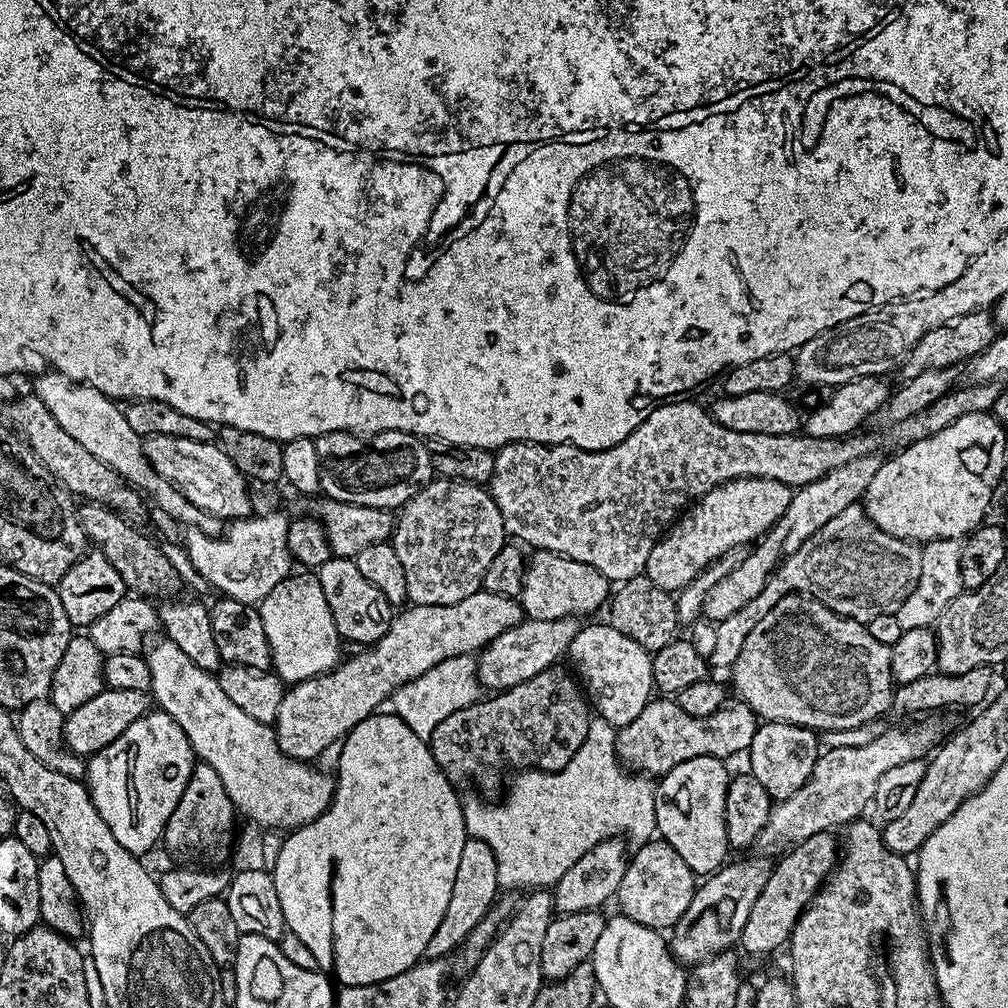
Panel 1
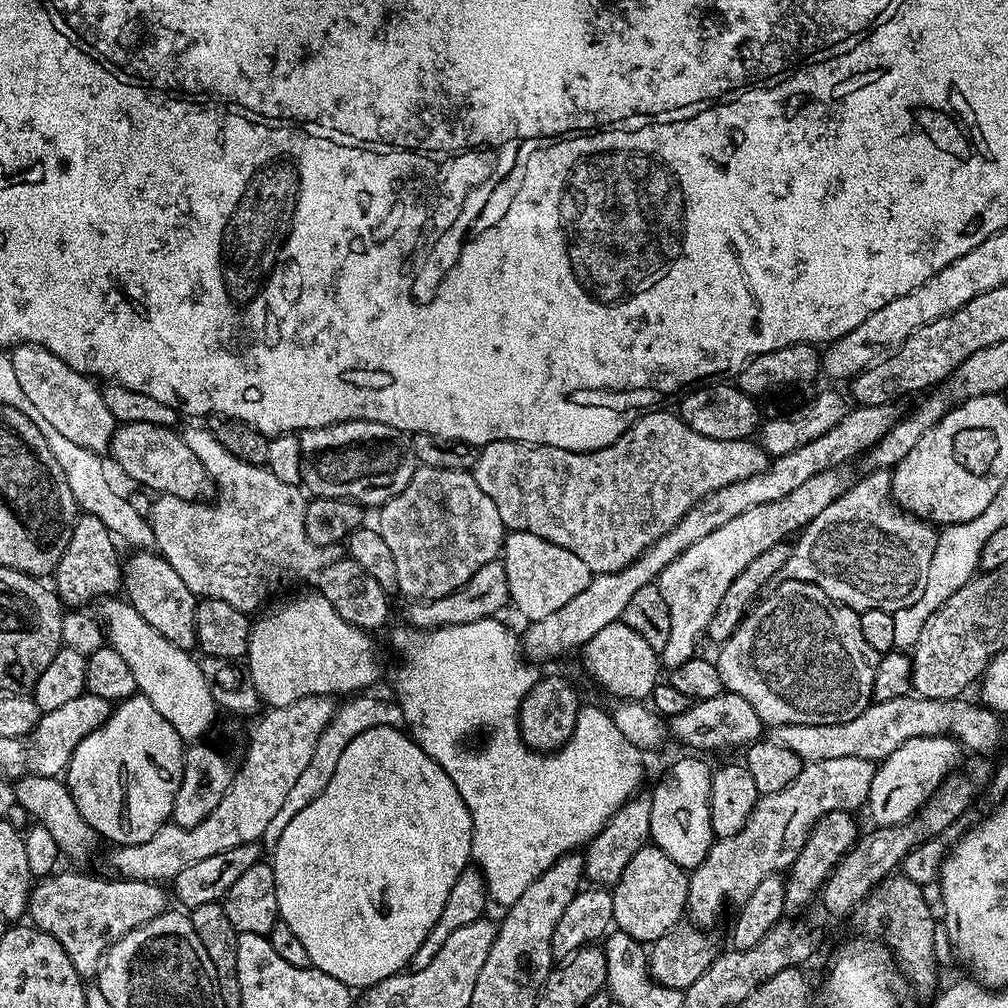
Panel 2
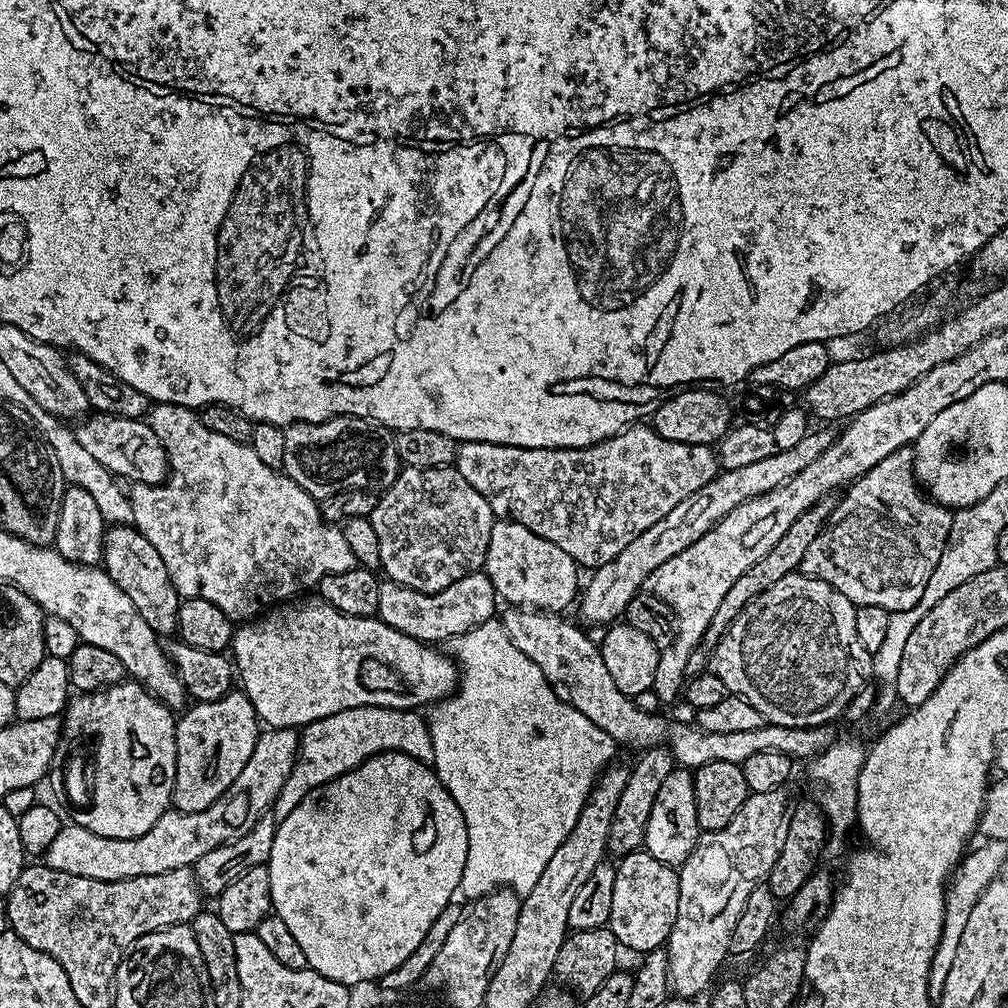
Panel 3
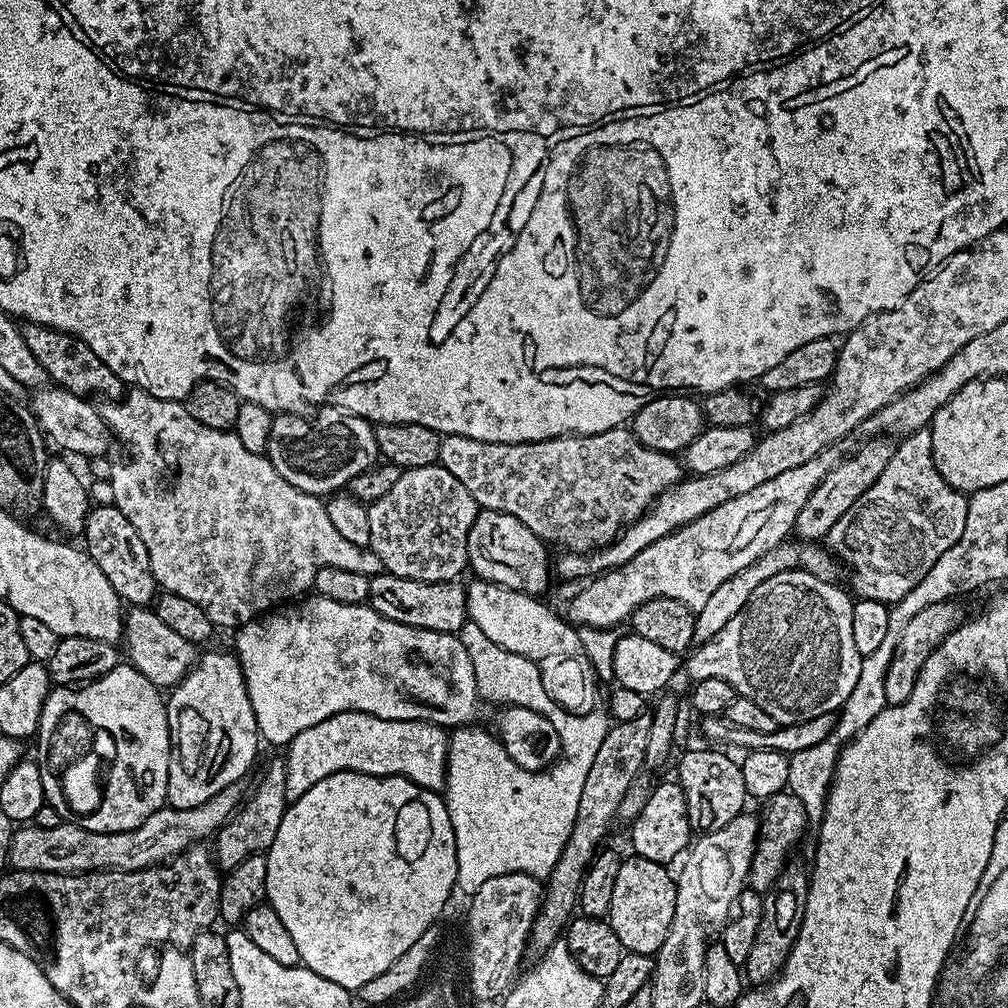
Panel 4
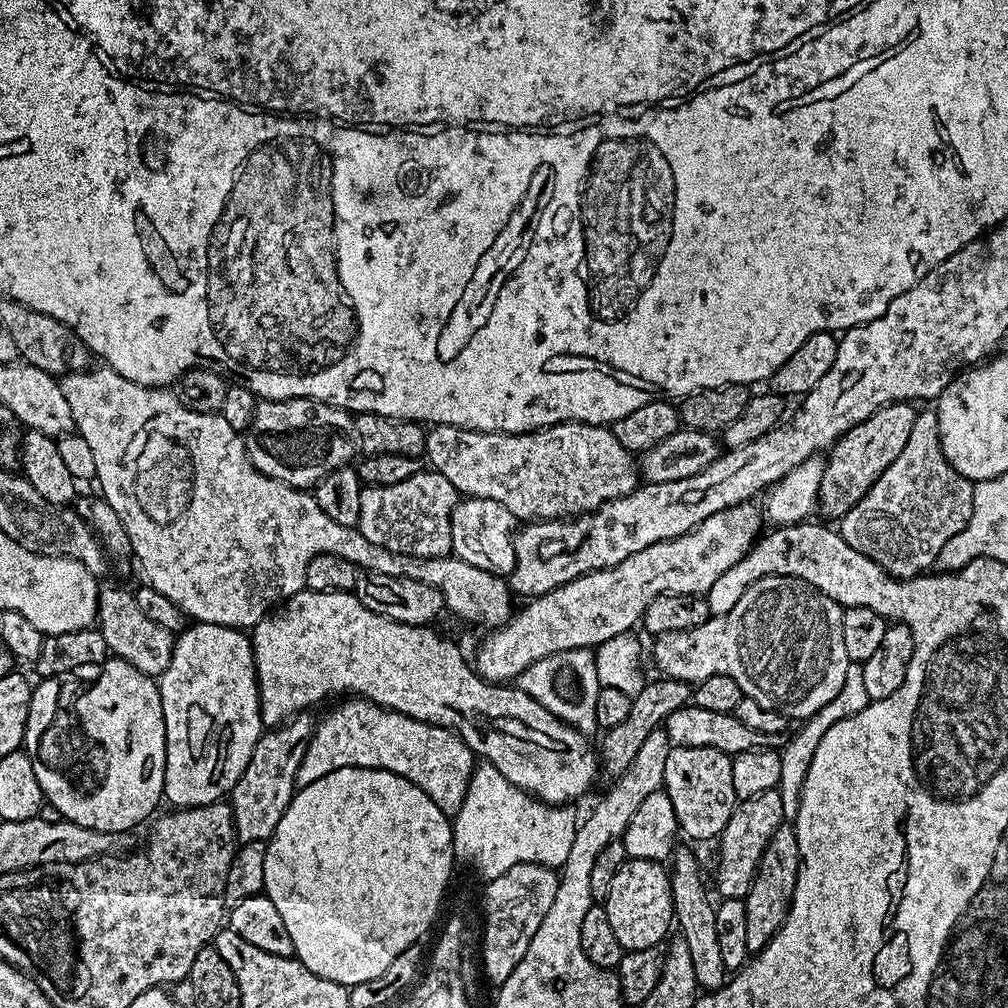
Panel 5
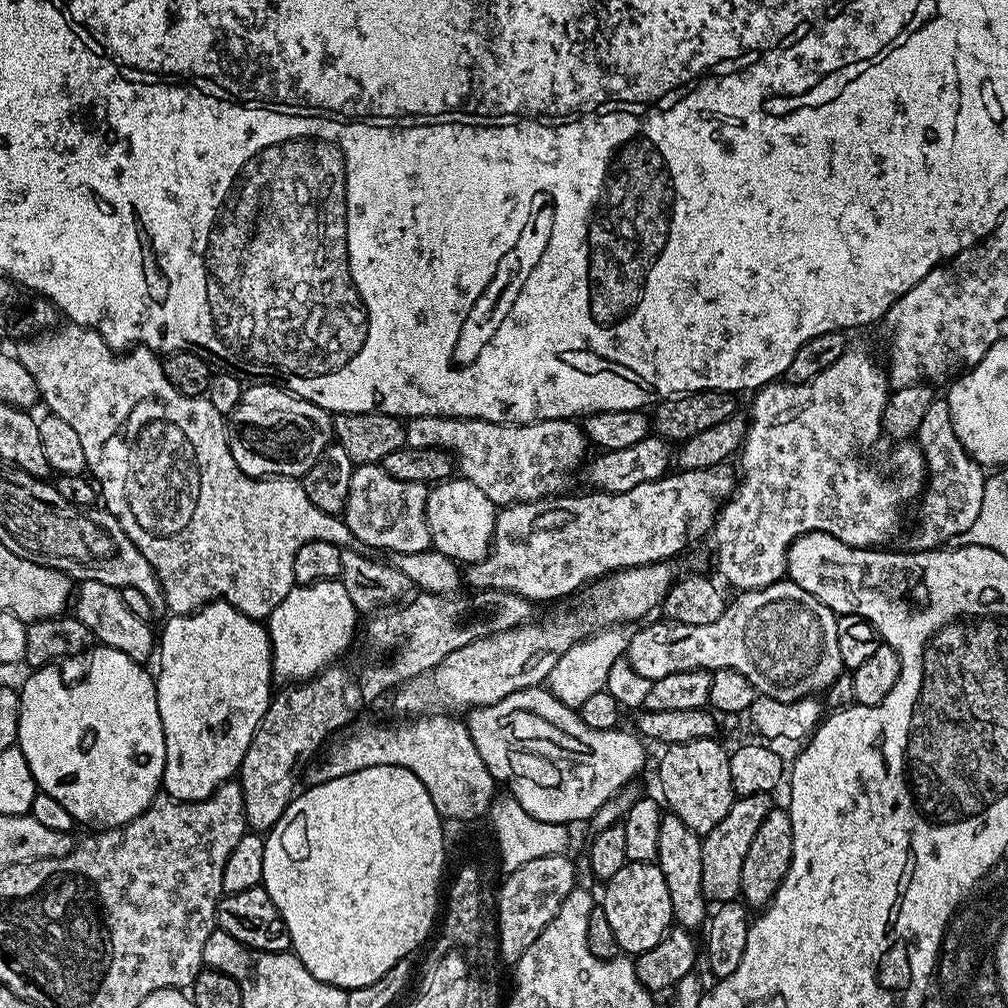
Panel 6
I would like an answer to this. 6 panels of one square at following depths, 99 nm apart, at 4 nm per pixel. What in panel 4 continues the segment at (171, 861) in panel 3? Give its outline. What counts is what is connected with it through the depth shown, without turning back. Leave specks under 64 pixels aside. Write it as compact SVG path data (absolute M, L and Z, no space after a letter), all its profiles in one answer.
M239 783L226 786L214 798L193 808L160 808L142 826L121 832L95 832L76 824L62 822L58 826L38 828L20 826L13 831L8 864L17 872L133 872L171 862L187 848L215 837L223 824L233 819L242 803Z

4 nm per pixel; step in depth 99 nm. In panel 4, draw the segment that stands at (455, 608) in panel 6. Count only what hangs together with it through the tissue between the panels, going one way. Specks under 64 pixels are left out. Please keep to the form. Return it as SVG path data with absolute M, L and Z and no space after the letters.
M277 758L272 760L264 768L264 781L257 786L252 792L252 797L245 799L238 809L238 815L229 820L228 823L220 827L219 832L214 837L214 859L216 867L221 873L234 870L234 866L239 866L240 863L246 862L246 858L251 856L259 856L267 853L269 846L274 842L274 838L278 838L278 826L282 826L282 818L284 811L288 808L290 801L286 798L286 770L284 769L283 759Z

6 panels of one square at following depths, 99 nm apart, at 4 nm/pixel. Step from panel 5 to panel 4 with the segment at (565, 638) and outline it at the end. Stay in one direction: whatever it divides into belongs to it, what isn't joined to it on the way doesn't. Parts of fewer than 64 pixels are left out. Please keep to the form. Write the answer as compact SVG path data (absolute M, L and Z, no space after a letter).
M836 446L822 450L817 456L810 458L810 462L802 462L802 466L793 466L791 470L770 478L770 482L762 482L762 486L746 490L746 494L730 496L726 502L722 502L722 506L702 514L697 520L683 524L670 535L658 538L658 542L646 546L646 550L642 550L633 560L626 562L623 568L614 568L589 579L585 583L589 584L569 602L567 619L576 626L613 628L616 625L623 625L631 617L633 610L642 606L642 602L659 596L674 598L693 610L706 606L710 594L714 594L714 590L718 590L718 586L722 586L726 578L732 578L734 574L746 570L746 566L754 563L758 556L768 553L770 549L777 548L789 539L790 533L796 527L798 510L802 510L806 498L814 494L814 486L818 486L818 482L822 482L822 478L830 474L832 467L840 463L840 450Z

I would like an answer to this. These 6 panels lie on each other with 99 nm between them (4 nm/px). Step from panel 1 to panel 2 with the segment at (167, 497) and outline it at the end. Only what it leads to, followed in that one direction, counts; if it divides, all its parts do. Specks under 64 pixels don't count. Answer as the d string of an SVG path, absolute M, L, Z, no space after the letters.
M18 344L11 349L12 365L18 383L22 386L26 398L37 408L47 421L63 437L70 438L76 446L84 446L88 451L104 454L109 451L112 436L118 427L114 414L106 407L104 393L95 388L93 381L84 373L66 366L62 358L50 354L37 344Z

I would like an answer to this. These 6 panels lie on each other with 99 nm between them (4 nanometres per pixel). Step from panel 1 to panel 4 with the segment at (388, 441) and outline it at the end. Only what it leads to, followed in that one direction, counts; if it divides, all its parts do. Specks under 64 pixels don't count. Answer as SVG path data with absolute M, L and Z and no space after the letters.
M343 410L321 412L324 413L313 420L290 412L273 415L266 455L290 486L324 498L341 491L350 478L377 463L380 451L375 427L369 421Z

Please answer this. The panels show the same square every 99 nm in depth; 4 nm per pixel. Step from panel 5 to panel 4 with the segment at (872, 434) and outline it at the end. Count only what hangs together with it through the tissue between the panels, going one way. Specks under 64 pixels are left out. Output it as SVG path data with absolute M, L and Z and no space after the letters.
M872 438L864 443L868 444L862 445L853 456L845 455L840 463L832 467L830 474L826 474L826 478L814 486L814 494L806 498L802 510L798 510L794 532L801 536L801 541L823 541L834 522L838 522L838 518L842 518L842 514L846 514L846 510L850 510L850 506L854 506L854 502L858 502L858 498L862 498L862 494L866 494L874 482L878 482L878 474L886 470L894 451L893 441L888 438Z

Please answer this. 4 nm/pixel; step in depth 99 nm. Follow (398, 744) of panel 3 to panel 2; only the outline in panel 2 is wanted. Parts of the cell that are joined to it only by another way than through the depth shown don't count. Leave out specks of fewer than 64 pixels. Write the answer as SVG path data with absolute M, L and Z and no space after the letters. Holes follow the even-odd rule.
M356 694L351 698L345 699L344 705L337 707L332 713L332 721L322 730L322 738L318 738L318 746L314 746L314 755L310 757L310 762L302 774L298 774L298 779L294 781L294 786L290 794L286 794L282 806L278 809L278 814L270 818L270 823L266 825L262 837L262 844L265 849L271 850L276 847L278 838L282 838L282 830L290 823L290 818L298 814L298 810L306 810L322 790L326 790L326 785L330 783L330 778L334 778L334 766L338 766L338 758L342 758L342 750L362 734L362 730L370 730L374 726L390 726L400 728L404 724L404 715L399 703L395 699L383 700L380 696L368 696L372 694ZM348 700L348 701L347 701Z

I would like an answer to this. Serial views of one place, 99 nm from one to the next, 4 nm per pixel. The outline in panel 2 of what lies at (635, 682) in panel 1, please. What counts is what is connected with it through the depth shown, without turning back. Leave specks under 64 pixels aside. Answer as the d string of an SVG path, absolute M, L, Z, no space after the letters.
M622 620L604 626L598 630L590 642L584 644L580 652L584 656L584 664L589 674L610 694L616 696L615 699L624 702L642 702L650 695L659 683L658 670L660 671L659 655L655 650L647 645L645 641L634 630L626 626Z

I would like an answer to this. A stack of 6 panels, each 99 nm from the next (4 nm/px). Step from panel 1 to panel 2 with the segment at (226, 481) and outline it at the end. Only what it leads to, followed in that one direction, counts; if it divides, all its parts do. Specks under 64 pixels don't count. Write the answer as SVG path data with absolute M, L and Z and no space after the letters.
M134 422L133 424L120 424L112 436L110 456L116 459L116 464L136 484L144 488L153 488L156 494L177 496L183 500L200 500L207 497L210 492L210 477L204 468L204 461L194 454L190 444L187 444L183 435L175 427L163 428L150 422Z

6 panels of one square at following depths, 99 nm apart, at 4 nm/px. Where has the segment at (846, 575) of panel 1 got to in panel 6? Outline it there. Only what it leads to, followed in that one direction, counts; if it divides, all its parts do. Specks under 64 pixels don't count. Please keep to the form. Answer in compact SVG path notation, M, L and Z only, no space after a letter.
M932 399L926 415L922 417L922 426L916 431L915 439L924 454L927 491L918 500L920 525L916 528L916 537L913 538L911 547L916 550L931 550L941 547L974 526L974 518L978 518L978 510L982 510L986 472L968 455L962 442L958 442L947 399Z

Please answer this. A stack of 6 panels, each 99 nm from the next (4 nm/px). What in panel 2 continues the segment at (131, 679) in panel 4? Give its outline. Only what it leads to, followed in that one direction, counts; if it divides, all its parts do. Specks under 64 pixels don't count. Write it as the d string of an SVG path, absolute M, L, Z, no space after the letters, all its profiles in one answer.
M142 695L131 696L129 700L119 701L113 707L108 720L102 726L98 726L98 730L94 730L90 734L86 734L82 744L78 746L78 750L74 750L72 762L66 770L66 783L70 794L74 798L74 802L78 806L78 810L82 814L82 818L96 832L97 837L113 840L113 845L121 844L137 844L138 842L146 842L146 838L154 838L154 834L164 824L169 823L172 815L172 807L174 806L174 798L178 794L178 786L182 782L182 774L184 773L184 753L186 751L185 741L181 740L180 735L174 730L174 726L170 726L170 722L166 722L166 718L162 718L162 714L158 714L158 710L154 710L154 706L150 706L150 702Z

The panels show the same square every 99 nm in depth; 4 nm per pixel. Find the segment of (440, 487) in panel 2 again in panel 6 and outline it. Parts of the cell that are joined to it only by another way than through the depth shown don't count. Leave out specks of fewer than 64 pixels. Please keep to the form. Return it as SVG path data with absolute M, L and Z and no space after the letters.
M357 464L352 470L350 494L346 498L342 518L357 541L365 544L365 549L384 548L385 553L426 552L432 548L426 518L428 494L429 489L423 484L398 482L398 478L390 478L380 464Z

